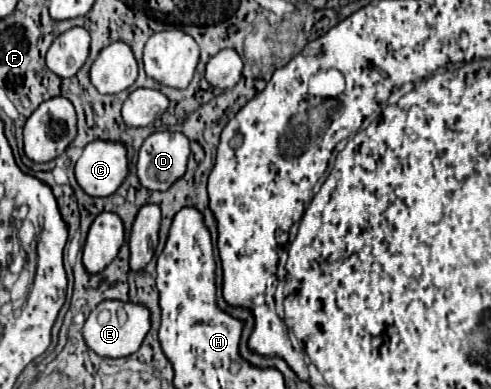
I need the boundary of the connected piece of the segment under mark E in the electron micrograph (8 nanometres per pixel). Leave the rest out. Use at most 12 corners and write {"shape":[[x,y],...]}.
{"shape":[[101,301],[83,325],[103,357],[135,353],[151,329],[145,305]]}

